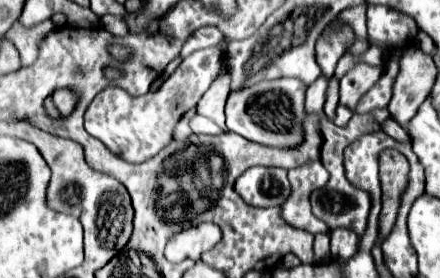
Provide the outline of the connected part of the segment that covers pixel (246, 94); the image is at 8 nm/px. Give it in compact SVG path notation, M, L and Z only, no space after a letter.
M298 79L260 81L246 89L230 91L226 99L226 125L230 131L268 147L296 147L304 141L304 93L306 85Z

